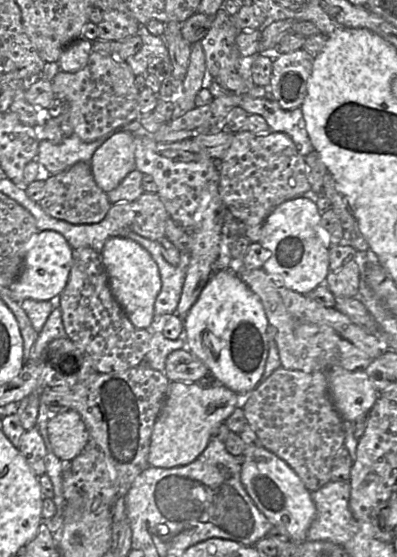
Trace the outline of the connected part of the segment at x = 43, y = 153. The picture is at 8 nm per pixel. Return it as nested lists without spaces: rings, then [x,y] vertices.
[[[72,134],[58,144],[47,139],[41,140],[38,142],[36,160],[49,174],[58,174],[77,162],[89,163],[95,150],[109,137],[107,135],[96,141],[84,142]]]

